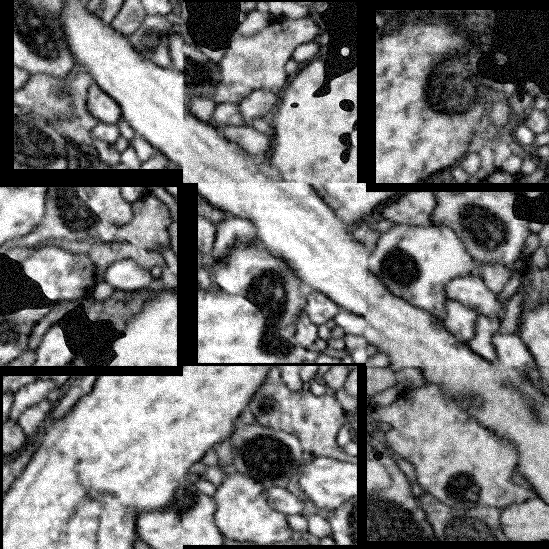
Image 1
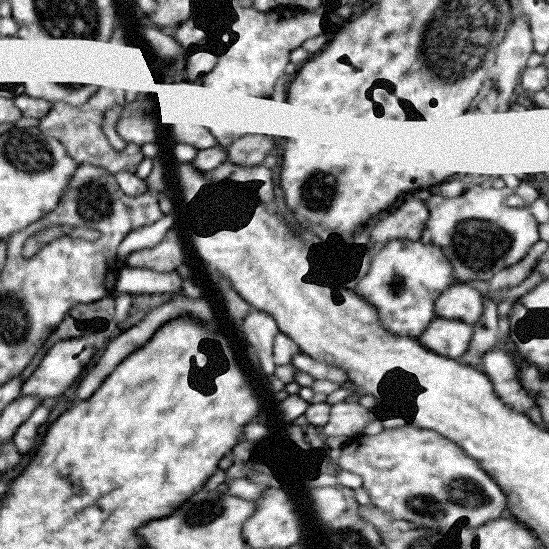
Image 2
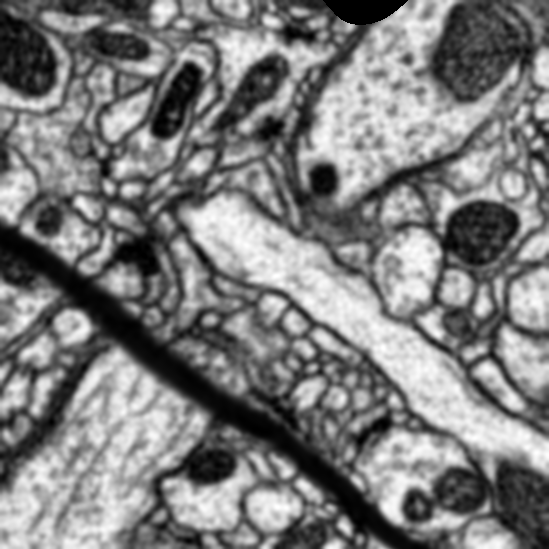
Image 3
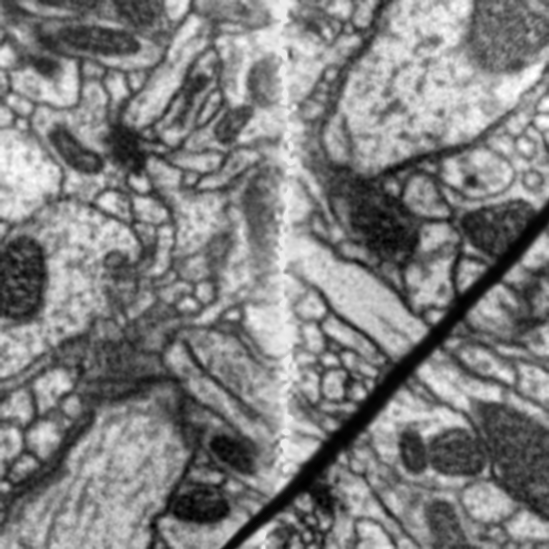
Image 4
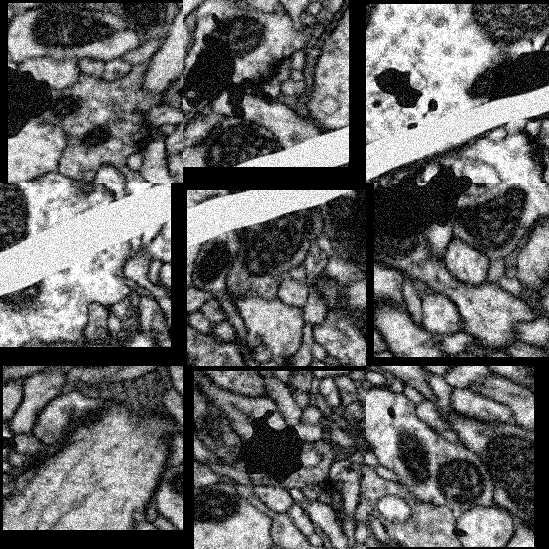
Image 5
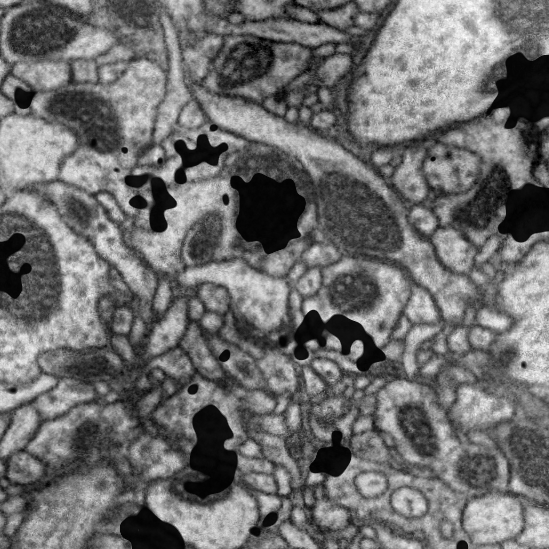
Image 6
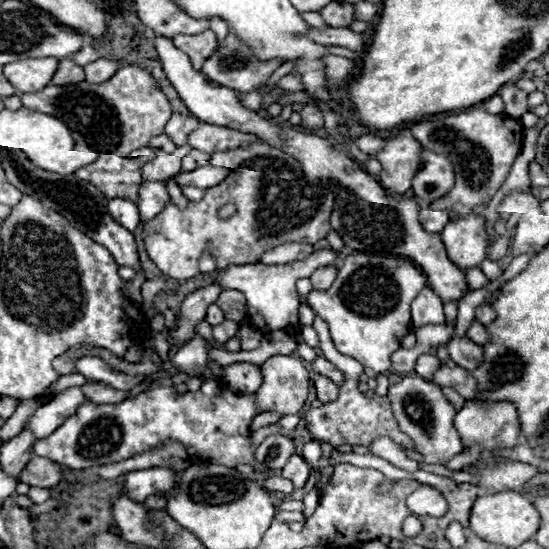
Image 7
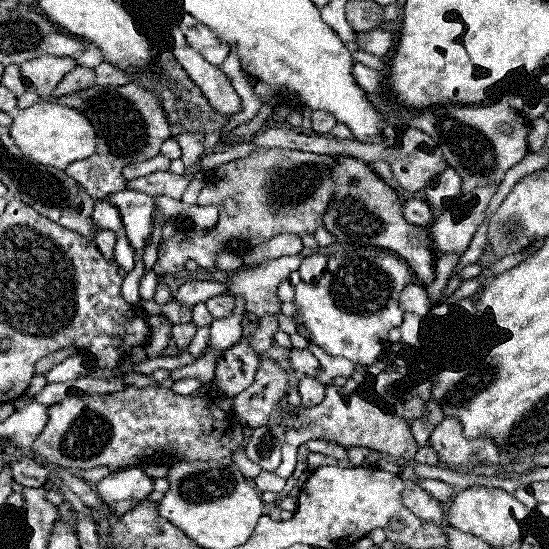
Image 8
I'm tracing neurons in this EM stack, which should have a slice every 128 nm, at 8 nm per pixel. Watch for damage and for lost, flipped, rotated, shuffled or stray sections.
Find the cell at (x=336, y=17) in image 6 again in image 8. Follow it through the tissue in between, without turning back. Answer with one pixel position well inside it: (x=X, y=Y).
(x=362, y=16)

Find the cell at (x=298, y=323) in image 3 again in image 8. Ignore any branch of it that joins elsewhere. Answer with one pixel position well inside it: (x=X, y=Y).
(x=315, y=265)

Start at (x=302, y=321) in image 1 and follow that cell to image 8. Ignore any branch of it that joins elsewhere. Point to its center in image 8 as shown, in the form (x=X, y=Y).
(x=286, y=244)

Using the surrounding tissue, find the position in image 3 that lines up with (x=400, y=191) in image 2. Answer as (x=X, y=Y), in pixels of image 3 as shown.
(x=402, y=180)

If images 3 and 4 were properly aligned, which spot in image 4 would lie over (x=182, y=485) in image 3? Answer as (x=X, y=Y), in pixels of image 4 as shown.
(x=173, y=523)

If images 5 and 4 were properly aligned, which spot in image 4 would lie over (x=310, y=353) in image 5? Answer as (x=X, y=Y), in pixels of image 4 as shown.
(x=312, y=341)

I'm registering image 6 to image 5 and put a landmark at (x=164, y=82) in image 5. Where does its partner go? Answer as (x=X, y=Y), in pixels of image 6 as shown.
(x=159, y=86)

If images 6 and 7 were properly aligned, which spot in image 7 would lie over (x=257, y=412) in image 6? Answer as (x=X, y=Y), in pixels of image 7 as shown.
(x=270, y=414)

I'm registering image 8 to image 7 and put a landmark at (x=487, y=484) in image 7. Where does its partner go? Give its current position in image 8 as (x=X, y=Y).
(x=474, y=482)

